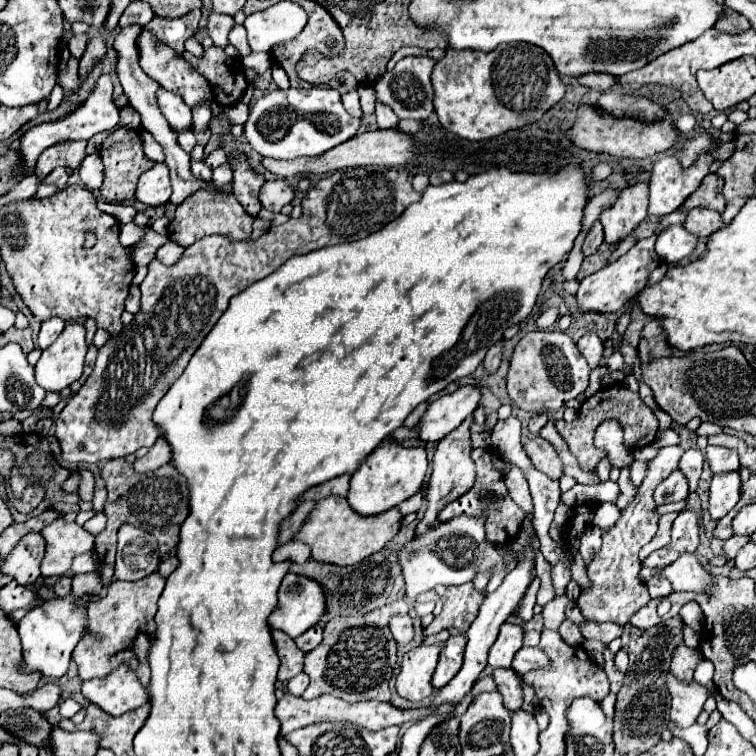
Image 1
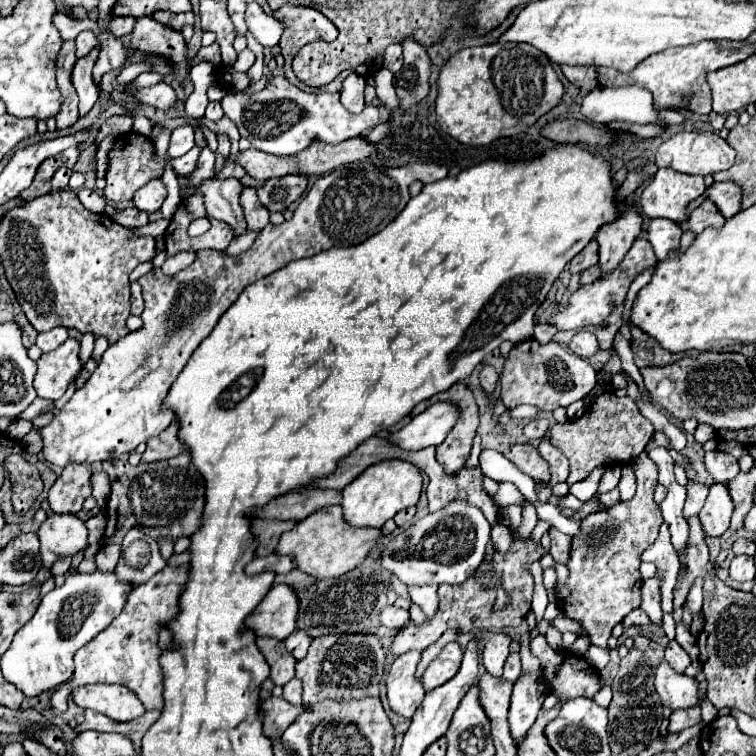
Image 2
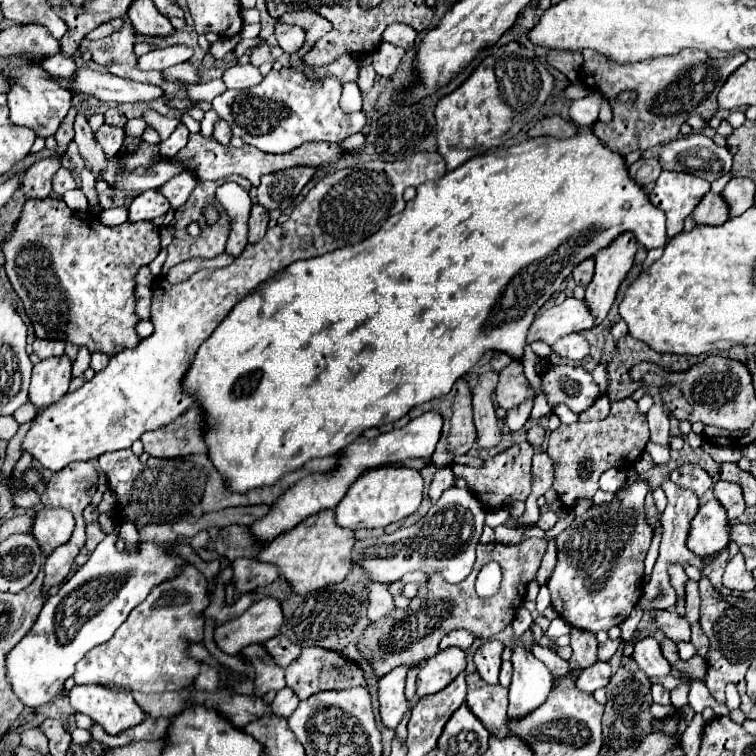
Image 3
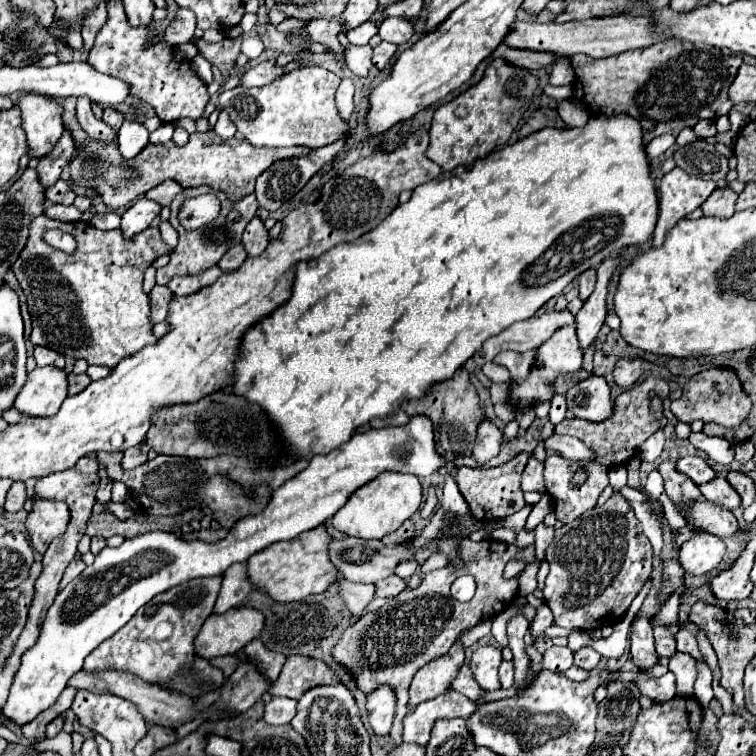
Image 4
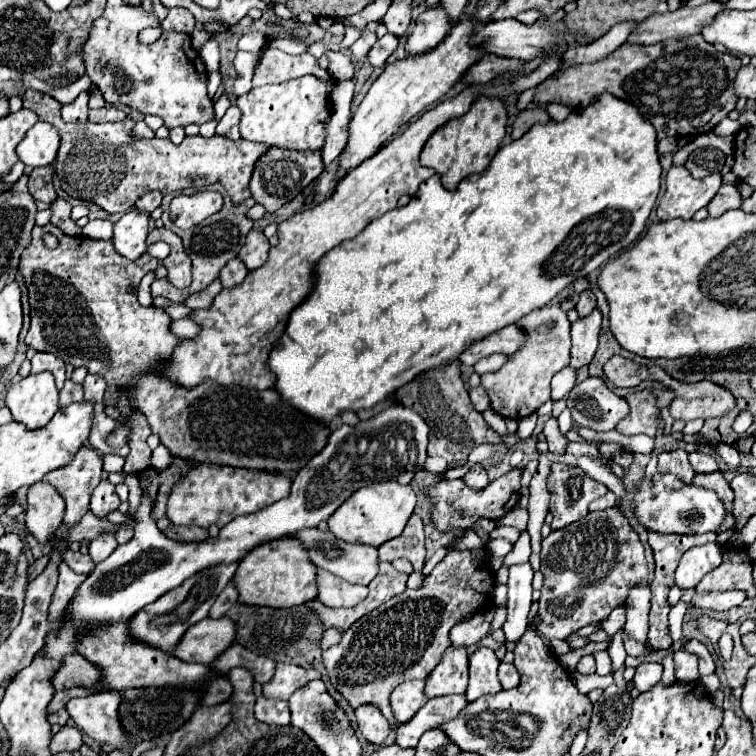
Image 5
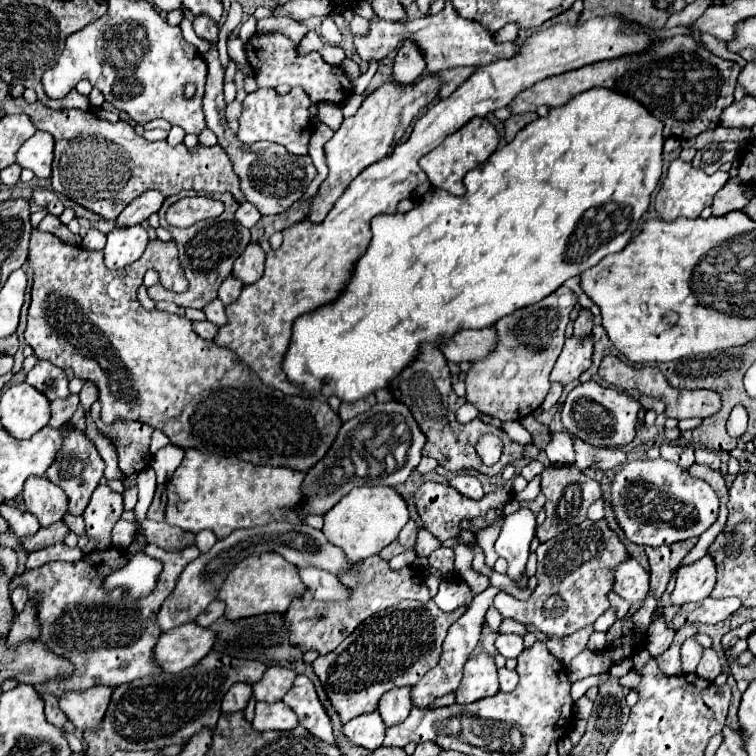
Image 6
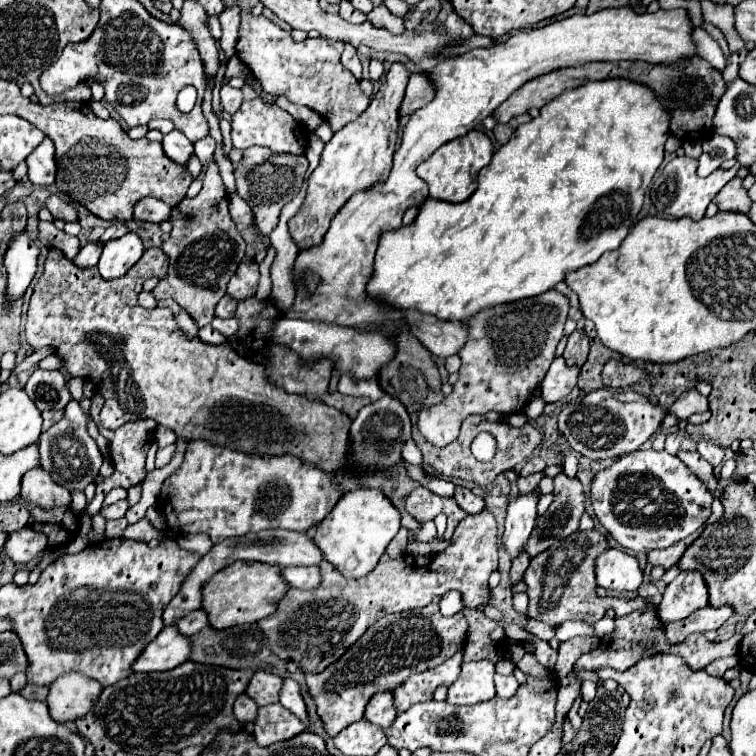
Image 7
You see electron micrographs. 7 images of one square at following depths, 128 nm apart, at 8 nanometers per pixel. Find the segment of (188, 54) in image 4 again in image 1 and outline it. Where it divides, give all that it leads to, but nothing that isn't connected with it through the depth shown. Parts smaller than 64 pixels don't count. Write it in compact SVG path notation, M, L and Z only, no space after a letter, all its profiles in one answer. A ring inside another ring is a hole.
M109 75L101 76L96 83L96 90L88 96L88 100L70 116L58 120L58 122L48 122L48 124L40 124L30 128L22 138L20 138L20 172L26 174L28 170L32 170L36 166L38 156L58 144L58 142L76 142L76 140L90 140L94 134L98 132L106 132L116 128L119 122L119 108L116 107L113 100L113 84Z

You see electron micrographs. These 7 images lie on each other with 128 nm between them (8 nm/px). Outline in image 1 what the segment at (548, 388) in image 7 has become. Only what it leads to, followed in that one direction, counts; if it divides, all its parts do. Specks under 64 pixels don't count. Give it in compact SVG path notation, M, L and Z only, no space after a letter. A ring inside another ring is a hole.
M640 182L628 186L620 192L616 204L604 210L604 242L618 244L622 242L638 224L646 218L648 210L648 184Z

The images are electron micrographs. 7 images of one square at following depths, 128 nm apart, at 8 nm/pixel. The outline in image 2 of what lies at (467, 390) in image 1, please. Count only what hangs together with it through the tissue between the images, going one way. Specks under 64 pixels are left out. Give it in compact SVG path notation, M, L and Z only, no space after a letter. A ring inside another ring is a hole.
M438 402L426 408L422 414L410 420L402 430L388 436L390 444L404 450L422 450L428 446L438 446L456 422L456 406L448 402Z

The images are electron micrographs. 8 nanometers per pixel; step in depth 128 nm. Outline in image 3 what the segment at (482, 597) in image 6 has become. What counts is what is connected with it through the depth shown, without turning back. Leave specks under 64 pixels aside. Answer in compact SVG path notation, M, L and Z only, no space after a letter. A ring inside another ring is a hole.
M476 672L466 676L468 684L468 708L474 710L474 716L494 732L496 738L506 736L506 708L508 708L508 690L500 684L486 684Z

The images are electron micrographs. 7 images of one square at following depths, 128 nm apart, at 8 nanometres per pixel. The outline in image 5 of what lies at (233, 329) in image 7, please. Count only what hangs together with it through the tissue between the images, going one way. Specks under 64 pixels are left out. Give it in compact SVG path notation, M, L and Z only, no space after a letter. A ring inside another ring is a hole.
M214 280L206 290L198 292L198 294L192 294L192 296L186 300L186 304L188 304L190 308L210 308L212 302L214 302L214 298L216 298L216 292L220 292L220 288L222 288L220 280Z

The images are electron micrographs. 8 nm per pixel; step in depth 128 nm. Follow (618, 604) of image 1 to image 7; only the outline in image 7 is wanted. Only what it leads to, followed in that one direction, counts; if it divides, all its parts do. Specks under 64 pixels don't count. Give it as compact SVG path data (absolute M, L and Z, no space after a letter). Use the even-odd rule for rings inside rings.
M586 530L586 532L574 532L572 536L568 536L568 540L560 540L552 548L536 556L536 560L530 562L524 574L526 594L530 598L528 618L540 620L550 626L558 626L566 620L580 620L594 624L606 614L608 608L616 610L618 600L596 594L594 562L596 562L596 552L604 552L604 548L608 548L606 538L596 530Z

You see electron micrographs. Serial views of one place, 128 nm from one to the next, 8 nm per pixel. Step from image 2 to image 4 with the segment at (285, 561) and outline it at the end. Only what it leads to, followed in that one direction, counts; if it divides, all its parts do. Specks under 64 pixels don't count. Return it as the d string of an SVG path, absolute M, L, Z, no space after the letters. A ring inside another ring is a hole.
M232 564L232 568L224 572L222 590L218 594L214 614L224 614L226 610L236 608L252 590L254 588L246 578L246 564Z

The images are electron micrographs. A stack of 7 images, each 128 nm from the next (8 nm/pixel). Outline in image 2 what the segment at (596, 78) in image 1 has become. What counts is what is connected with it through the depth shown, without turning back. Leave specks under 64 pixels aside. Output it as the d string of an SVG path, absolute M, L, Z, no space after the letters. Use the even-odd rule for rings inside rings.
M562 66L562 72L574 86L578 86L584 92L590 92L598 86L594 66Z

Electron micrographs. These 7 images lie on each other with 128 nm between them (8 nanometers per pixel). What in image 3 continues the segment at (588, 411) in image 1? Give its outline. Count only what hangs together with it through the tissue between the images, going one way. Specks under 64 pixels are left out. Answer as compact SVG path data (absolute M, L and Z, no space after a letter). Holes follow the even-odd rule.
M632 398L612 402L612 412L606 420L560 424L550 434L546 452L554 462L552 488L556 490L562 506L572 510L578 506L580 500L588 500L592 504L592 496L598 490L600 474L610 468L630 470L644 452L648 438L650 432L648 432L646 416L638 412L638 404Z

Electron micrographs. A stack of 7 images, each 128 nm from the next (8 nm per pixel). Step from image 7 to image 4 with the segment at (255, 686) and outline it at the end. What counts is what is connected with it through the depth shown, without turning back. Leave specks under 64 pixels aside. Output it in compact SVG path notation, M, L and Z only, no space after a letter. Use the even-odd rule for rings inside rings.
M288 656L278 680L268 688L268 692L272 696L286 696L298 700L306 690L320 684L338 684L336 674L322 660Z

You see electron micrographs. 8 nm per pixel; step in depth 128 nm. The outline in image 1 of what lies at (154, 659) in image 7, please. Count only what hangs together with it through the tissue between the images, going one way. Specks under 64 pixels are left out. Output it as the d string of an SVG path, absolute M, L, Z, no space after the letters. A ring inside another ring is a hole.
M286 574L278 590L278 604L268 616L268 626L286 632L290 638L298 638L318 624L320 612L324 612L324 592L320 592L320 584L304 576Z

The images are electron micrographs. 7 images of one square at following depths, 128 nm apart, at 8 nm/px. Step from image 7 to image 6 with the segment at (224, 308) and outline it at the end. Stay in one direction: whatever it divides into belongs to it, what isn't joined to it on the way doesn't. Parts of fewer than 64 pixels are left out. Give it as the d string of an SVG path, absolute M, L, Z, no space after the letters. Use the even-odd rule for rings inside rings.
M230 276L228 280L224 280L224 284L220 286L220 292L218 292L218 298L222 300L224 306L230 306L232 302L236 302L236 298L240 296L244 284L240 284L240 280L236 280L234 276Z

